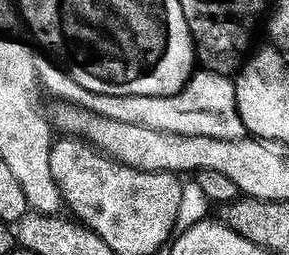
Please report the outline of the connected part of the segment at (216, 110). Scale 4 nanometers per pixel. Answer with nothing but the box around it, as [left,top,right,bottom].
[36,55,246,141]

